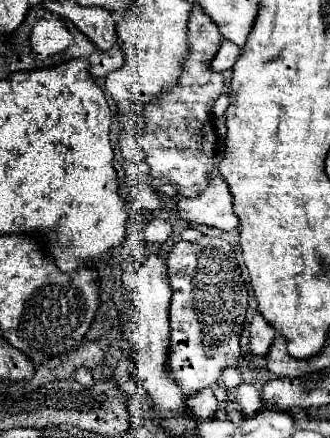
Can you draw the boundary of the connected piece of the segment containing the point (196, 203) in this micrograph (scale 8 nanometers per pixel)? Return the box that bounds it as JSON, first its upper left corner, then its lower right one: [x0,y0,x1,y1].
[172,177,238,231]

